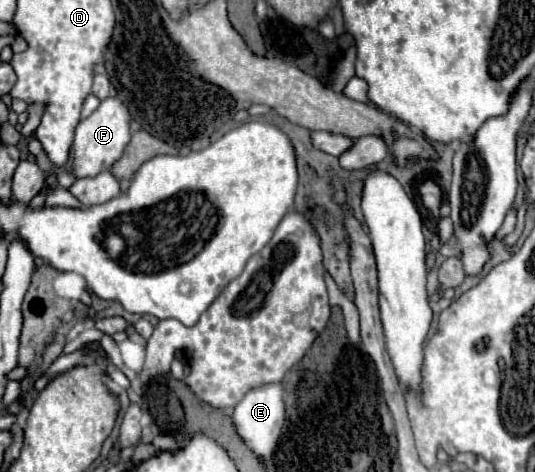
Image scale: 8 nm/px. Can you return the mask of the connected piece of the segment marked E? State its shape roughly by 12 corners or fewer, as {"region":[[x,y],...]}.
{"region":[[281,382],[249,390],[233,424],[251,452],[271,456],[285,420]]}

